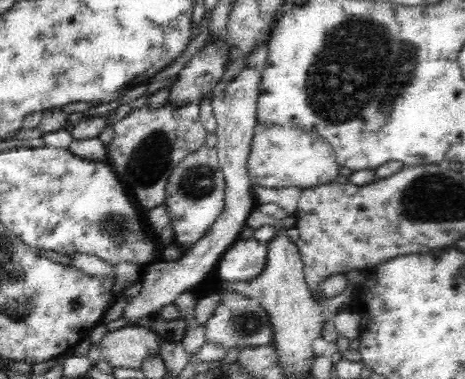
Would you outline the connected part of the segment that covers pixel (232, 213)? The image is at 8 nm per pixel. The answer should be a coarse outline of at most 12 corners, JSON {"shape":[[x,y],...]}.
{"shape":[[263,68],[213,96],[225,210],[175,262],[141,268],[120,323],[214,276],[257,207],[246,176]]}

